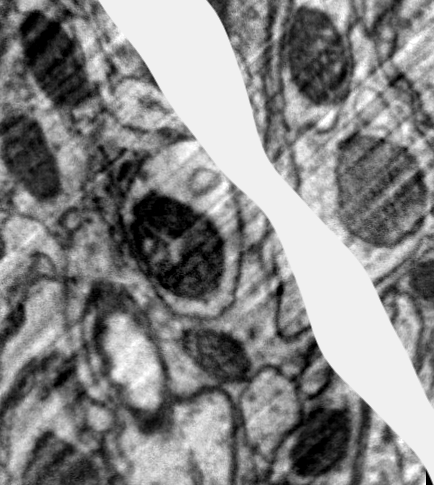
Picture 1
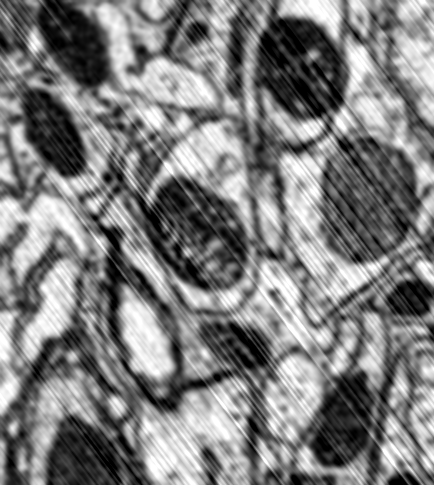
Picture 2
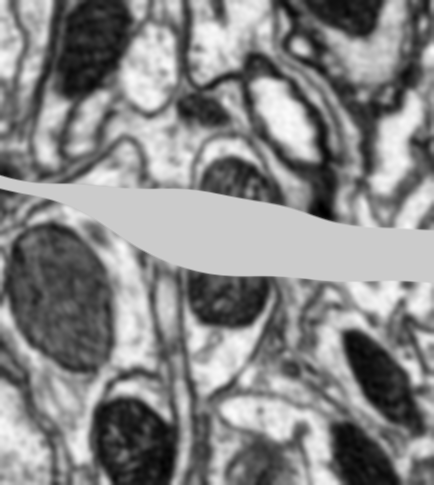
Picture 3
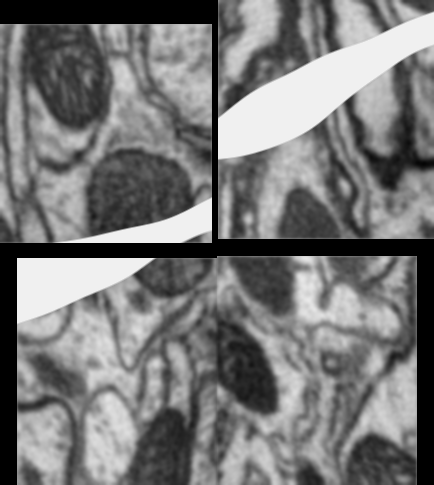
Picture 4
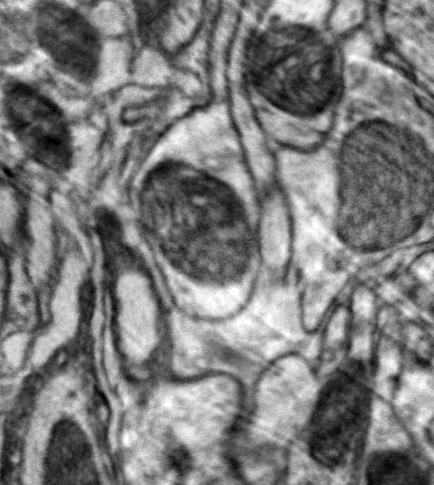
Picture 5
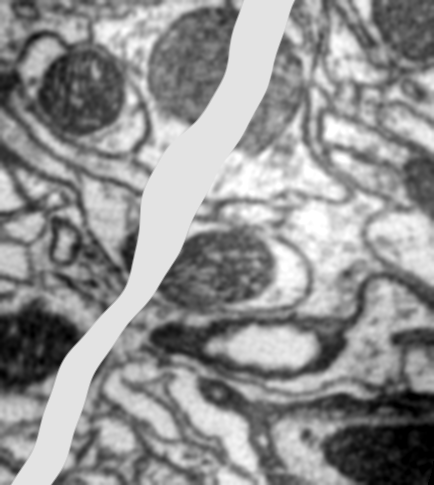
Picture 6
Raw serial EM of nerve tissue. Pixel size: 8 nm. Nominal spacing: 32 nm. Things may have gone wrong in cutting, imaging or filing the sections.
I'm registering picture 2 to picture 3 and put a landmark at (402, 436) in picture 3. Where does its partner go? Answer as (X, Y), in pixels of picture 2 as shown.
(36, 74)

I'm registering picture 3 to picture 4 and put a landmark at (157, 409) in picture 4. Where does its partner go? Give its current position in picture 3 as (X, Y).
(86, 101)

